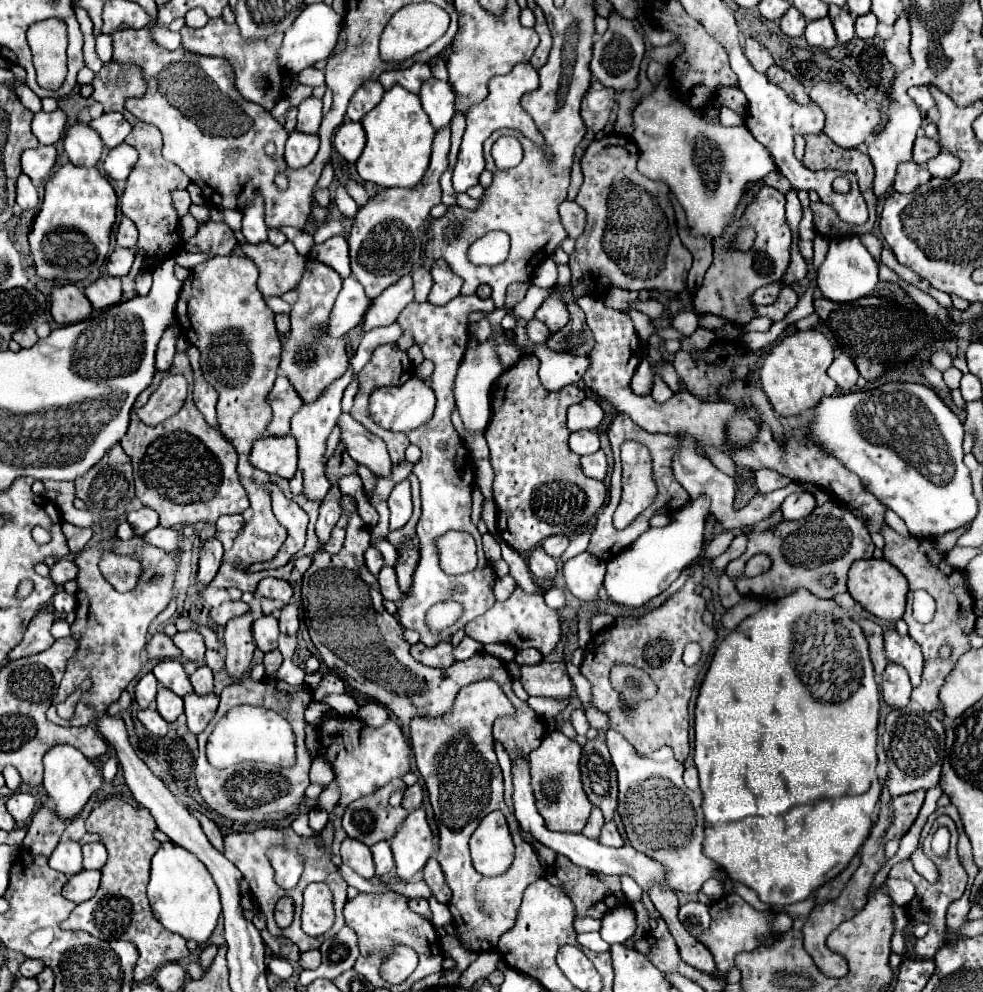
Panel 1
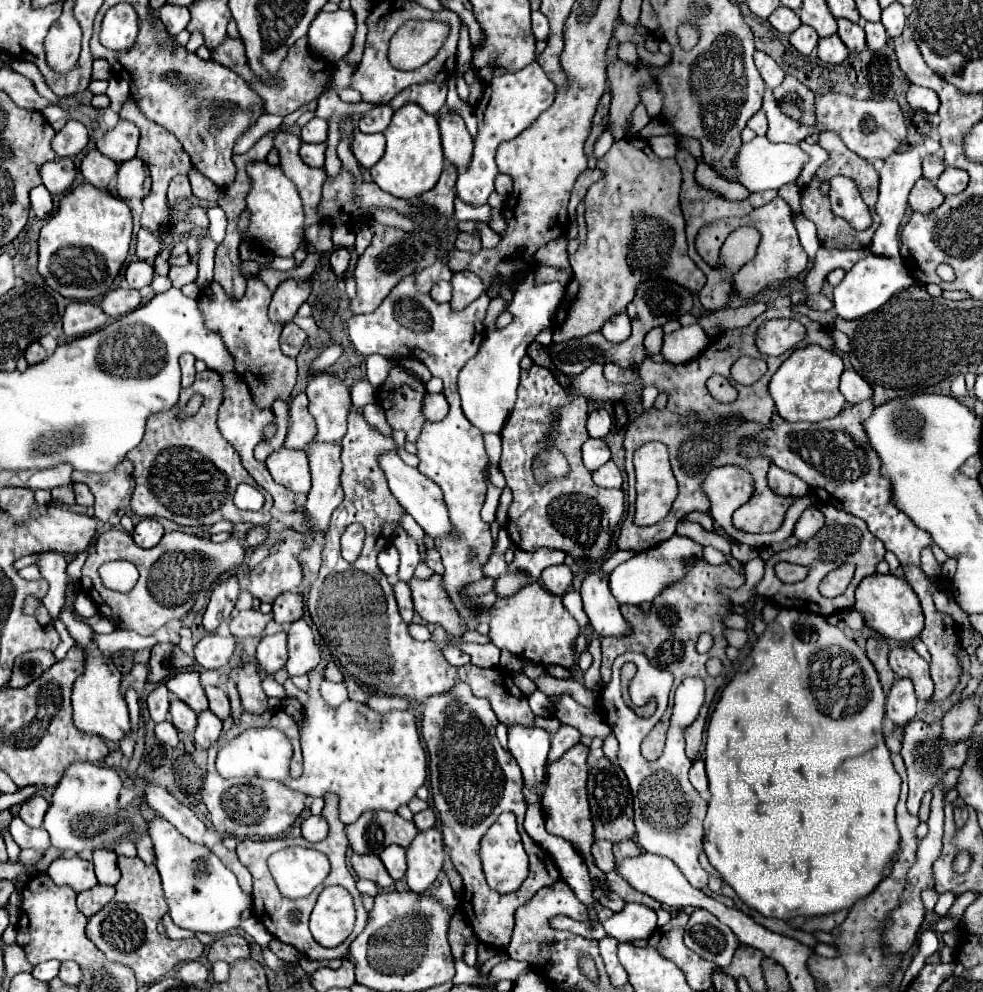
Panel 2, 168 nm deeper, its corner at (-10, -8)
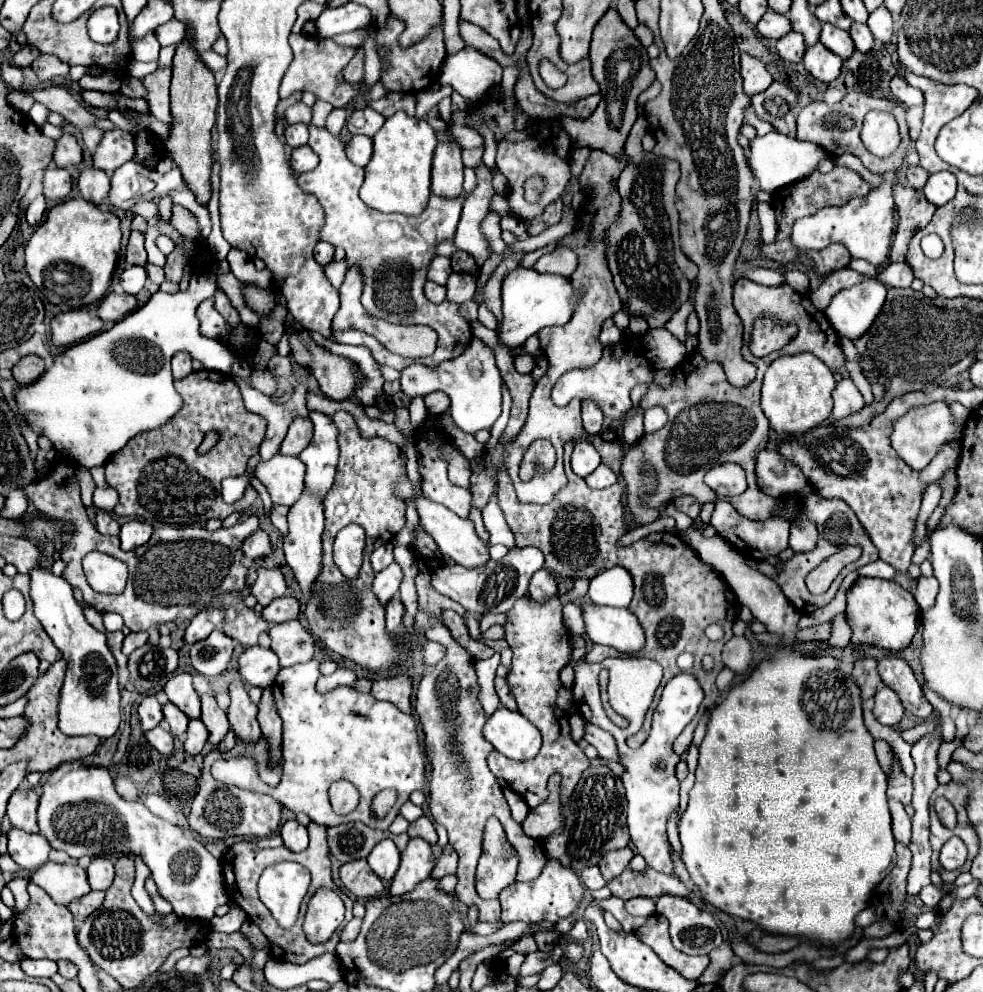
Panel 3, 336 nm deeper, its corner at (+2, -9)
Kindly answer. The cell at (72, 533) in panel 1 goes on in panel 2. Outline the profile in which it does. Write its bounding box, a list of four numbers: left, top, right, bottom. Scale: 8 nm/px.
[68,546,92,582]

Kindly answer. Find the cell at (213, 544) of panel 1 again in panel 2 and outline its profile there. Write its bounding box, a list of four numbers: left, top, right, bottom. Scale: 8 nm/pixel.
[202,578,240,632]

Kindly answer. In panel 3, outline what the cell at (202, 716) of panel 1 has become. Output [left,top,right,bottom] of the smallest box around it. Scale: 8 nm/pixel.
[184,719,208,755]

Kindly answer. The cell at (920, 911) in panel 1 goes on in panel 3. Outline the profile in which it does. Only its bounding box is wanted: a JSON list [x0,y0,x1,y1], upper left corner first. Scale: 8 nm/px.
[934,797,956,829]

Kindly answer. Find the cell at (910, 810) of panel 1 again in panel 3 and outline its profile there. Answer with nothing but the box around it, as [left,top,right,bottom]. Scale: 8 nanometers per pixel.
[888,759,912,805]

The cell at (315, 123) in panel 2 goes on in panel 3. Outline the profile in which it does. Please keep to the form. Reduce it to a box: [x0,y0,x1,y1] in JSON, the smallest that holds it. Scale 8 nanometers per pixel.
[286,123,308,147]

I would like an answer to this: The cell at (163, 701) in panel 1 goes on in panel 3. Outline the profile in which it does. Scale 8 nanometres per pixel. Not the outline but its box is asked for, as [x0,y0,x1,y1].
[162,703,188,739]

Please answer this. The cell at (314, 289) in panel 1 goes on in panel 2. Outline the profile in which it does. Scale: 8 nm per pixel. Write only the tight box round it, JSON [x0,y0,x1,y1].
[306,372,350,442]

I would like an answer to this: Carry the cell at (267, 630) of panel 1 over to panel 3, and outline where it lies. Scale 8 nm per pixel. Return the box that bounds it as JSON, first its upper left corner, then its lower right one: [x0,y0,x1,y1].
[238,645,280,689]

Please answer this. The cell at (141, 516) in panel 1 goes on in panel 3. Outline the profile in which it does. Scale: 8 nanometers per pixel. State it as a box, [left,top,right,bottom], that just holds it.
[120,521,152,551]

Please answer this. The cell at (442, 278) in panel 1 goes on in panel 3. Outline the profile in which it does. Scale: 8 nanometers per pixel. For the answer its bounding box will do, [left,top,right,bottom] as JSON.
[446,273,476,303]

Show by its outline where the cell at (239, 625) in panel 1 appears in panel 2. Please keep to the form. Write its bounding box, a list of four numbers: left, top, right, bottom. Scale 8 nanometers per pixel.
[238,662,268,714]

